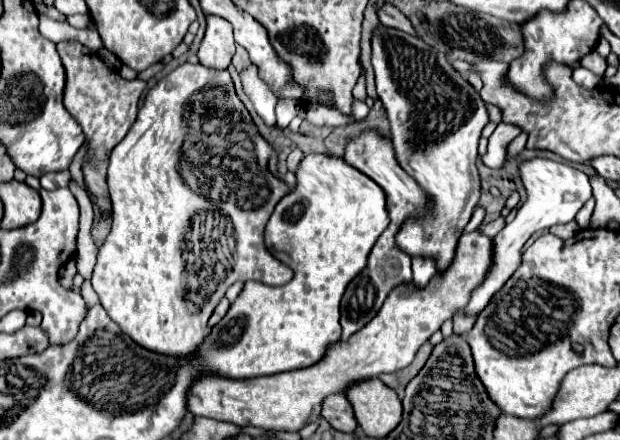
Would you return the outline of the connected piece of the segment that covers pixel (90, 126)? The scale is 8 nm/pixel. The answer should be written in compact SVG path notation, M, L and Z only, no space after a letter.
M60 41L56 43L58 55L64 63L66 71L66 85L62 93L64 107L68 113L80 123L84 131L84 143L88 145L86 157L82 159L82 173L88 187L88 195L94 205L100 209L100 221L92 225L90 235L96 241L96 247L100 247L110 233L110 193L106 185L106 169L108 169L108 155L114 145L118 145L124 139L124 133L132 125L138 113L138 99L146 87L146 81L136 79L122 79L116 69L110 69L96 53L92 53L88 47L84 47L78 41Z

